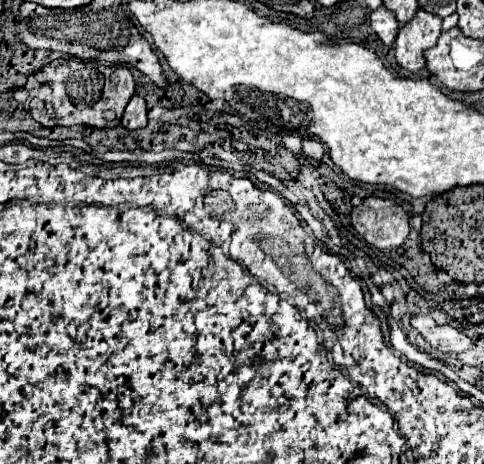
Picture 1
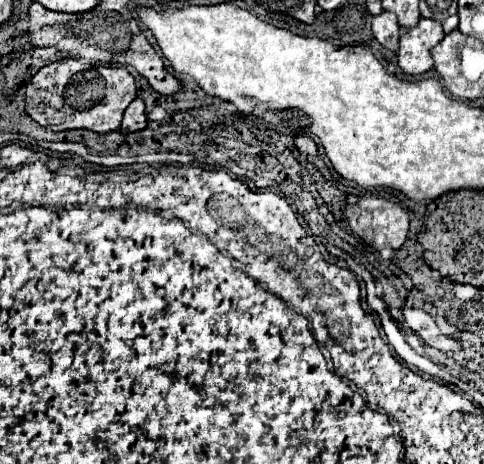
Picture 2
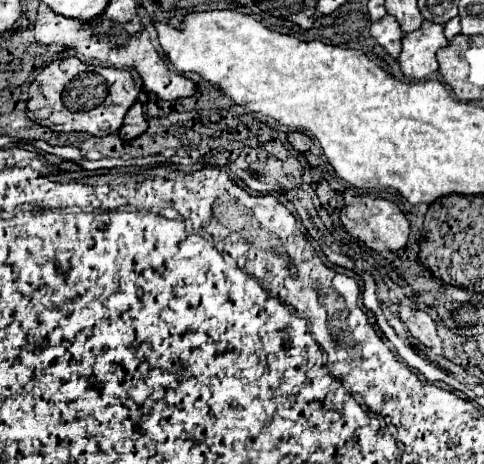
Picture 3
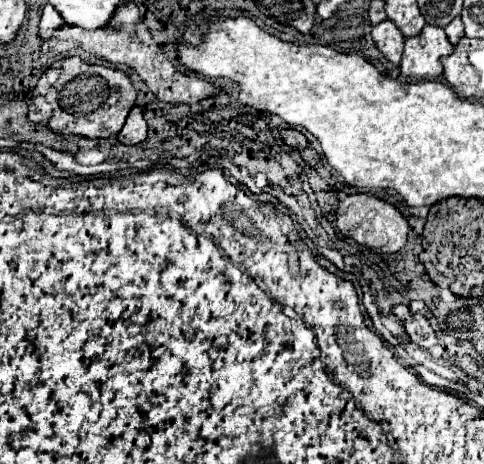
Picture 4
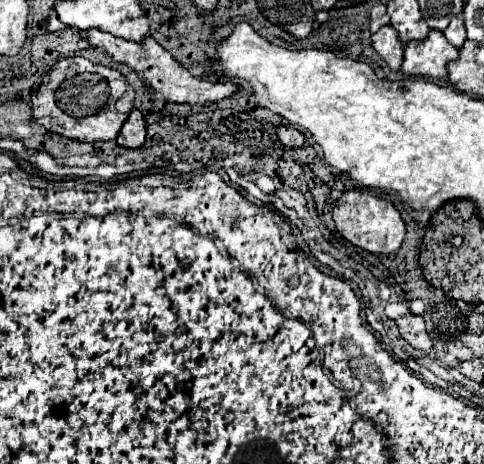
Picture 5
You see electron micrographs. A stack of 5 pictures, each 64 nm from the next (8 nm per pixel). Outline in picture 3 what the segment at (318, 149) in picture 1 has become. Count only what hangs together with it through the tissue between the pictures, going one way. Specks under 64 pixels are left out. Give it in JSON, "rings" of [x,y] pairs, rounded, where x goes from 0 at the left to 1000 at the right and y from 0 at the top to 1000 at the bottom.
{"rings":[[[603,284],[603,289],[595,289],[595,306],[616,323],[616,328],[636,328],[649,310],[645,310],[645,302],[640,302],[640,293],[632,293],[632,289],[624,289],[624,284]]]}

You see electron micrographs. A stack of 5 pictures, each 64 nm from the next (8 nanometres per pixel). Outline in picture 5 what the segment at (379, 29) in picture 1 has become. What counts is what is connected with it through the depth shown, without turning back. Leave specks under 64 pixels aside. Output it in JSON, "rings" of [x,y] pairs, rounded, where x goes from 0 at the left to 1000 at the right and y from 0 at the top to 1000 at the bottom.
{"rings":[[[806,52],[789,56],[777,73],[769,73],[769,99],[773,99],[773,108],[798,129],[798,138],[802,138],[810,151],[826,151],[835,95],[826,91],[822,69],[818,69]]]}

